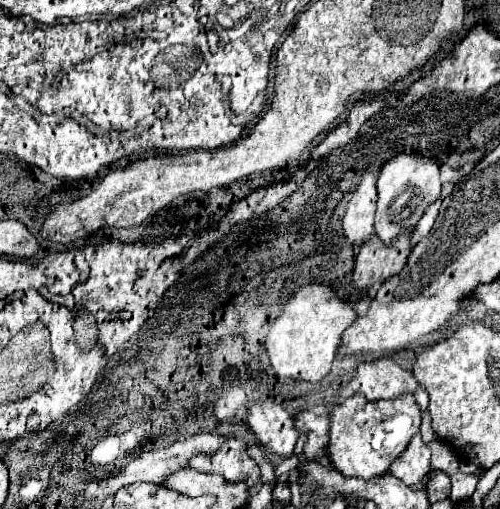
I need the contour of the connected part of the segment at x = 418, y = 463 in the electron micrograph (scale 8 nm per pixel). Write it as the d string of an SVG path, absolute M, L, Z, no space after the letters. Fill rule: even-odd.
M420 434L412 438L408 450L392 464L390 472L400 478L404 484L420 484L430 472L430 450L422 442Z

